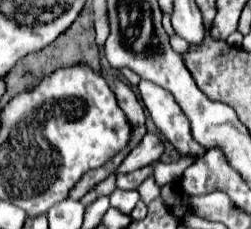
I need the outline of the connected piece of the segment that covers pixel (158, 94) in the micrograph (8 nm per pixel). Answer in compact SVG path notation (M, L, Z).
M140 80L138 92L148 108L154 124L162 130L162 134L186 156L186 154L204 154L204 146L196 144L190 134L190 122L176 104L176 100L168 94L168 90L156 86L154 82Z

